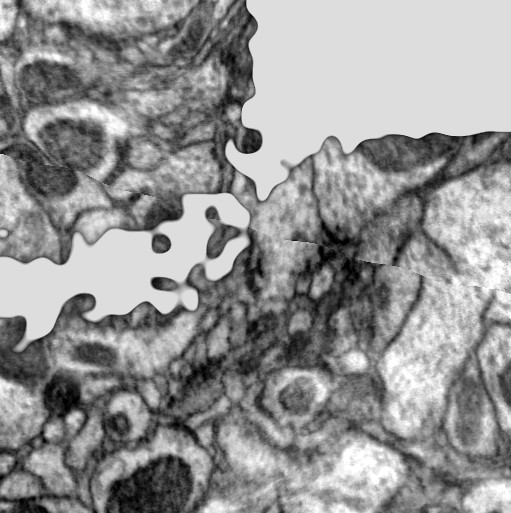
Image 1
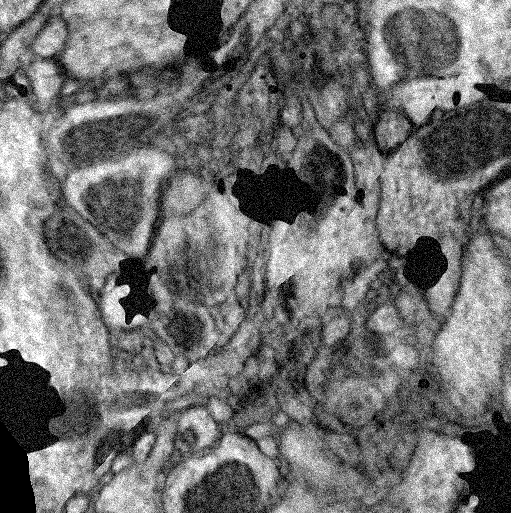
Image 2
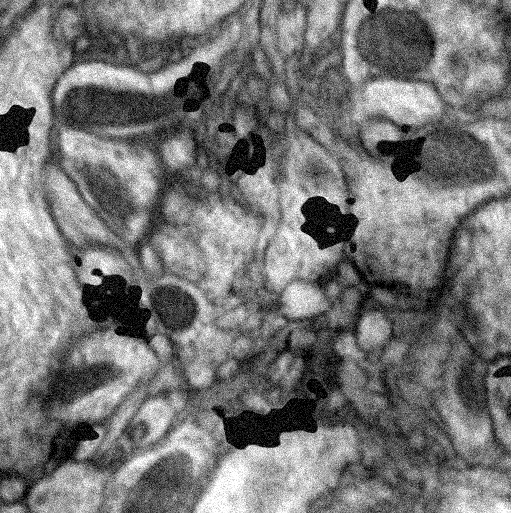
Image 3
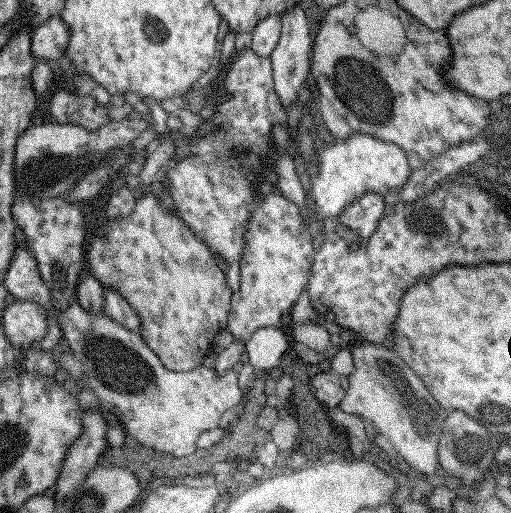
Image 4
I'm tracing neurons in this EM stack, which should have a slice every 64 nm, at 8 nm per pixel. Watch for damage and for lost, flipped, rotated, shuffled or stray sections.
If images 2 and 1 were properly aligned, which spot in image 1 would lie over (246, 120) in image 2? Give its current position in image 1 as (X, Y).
(197, 102)

